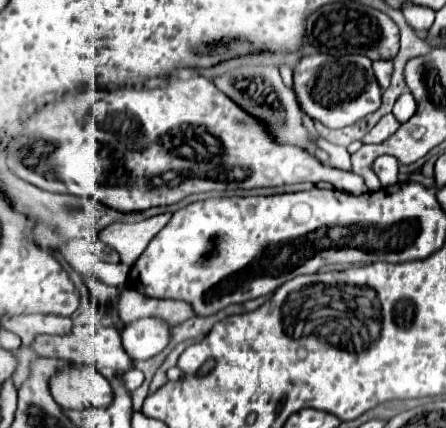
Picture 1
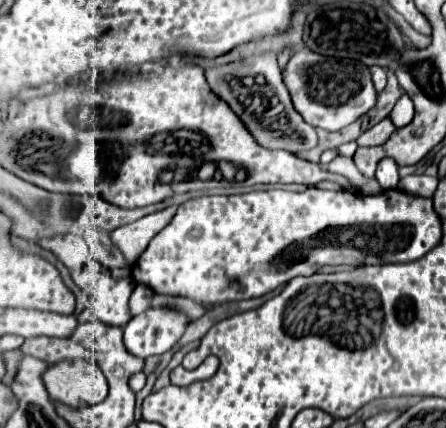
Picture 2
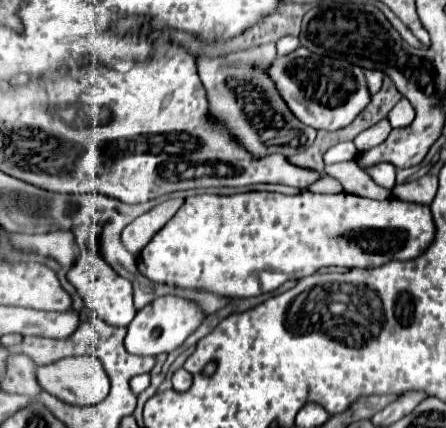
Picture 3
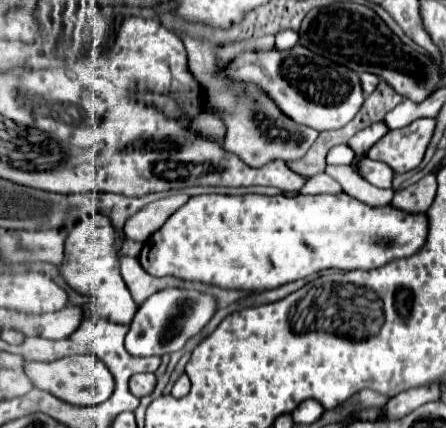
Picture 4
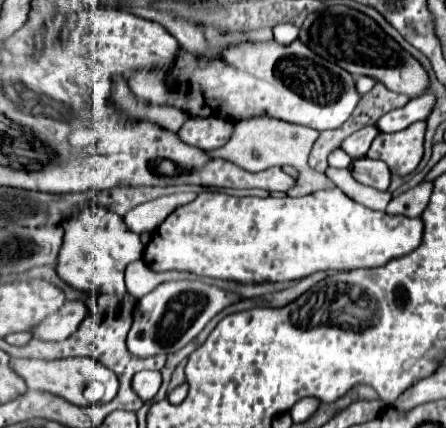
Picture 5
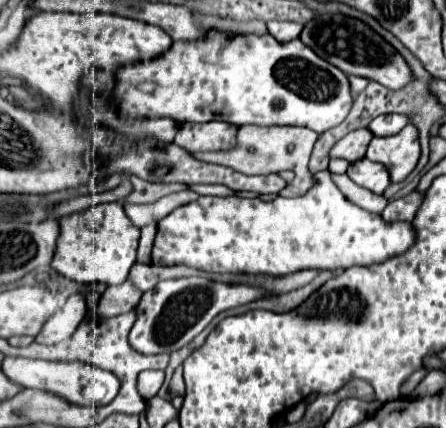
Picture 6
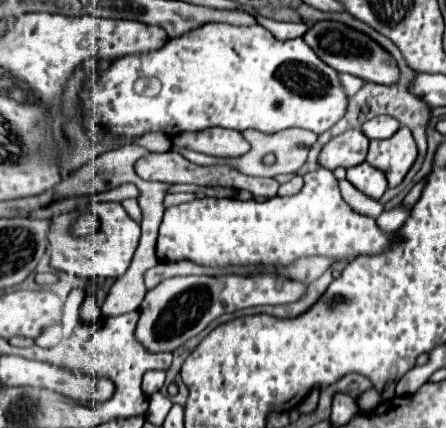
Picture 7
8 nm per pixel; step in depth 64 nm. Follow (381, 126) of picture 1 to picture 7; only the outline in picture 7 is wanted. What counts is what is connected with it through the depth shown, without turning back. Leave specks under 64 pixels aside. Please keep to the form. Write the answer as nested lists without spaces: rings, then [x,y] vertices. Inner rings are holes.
[[[360,128],[348,130],[324,146],[324,150],[320,152],[320,164],[328,170],[334,170],[338,166],[350,168],[362,164],[366,160],[368,142],[370,140]]]

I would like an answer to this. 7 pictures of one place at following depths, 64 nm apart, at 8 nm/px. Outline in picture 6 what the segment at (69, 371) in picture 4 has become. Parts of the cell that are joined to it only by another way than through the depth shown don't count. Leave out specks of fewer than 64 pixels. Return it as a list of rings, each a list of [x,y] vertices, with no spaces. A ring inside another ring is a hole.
[[[6,358],[4,374],[8,374],[10,380],[22,384],[24,388],[46,390],[80,406],[110,404],[120,388],[120,382],[116,376],[112,376],[112,372],[94,368],[88,362],[48,362],[48,360],[32,360],[32,358]]]

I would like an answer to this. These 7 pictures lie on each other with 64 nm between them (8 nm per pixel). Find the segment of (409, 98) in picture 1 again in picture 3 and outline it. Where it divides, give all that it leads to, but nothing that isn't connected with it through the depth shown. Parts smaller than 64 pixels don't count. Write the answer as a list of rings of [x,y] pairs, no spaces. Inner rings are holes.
[[[402,98],[394,108],[392,108],[392,112],[388,114],[388,120],[390,120],[390,124],[394,126],[394,128],[404,128],[404,126],[408,126],[412,120],[414,120],[414,108],[412,104],[406,100],[406,98]]]

